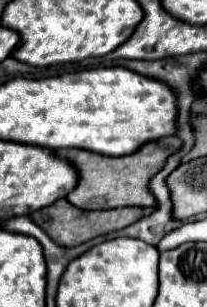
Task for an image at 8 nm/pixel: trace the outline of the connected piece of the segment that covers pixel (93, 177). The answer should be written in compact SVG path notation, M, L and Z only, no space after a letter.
M146 143L136 153L126 157L106 157L94 151L86 149L58 149L58 155L64 159L70 159L78 173L80 183L74 191L70 191L68 201L80 209L116 209L116 207L156 207L156 197L150 191L152 177L166 165L166 159L170 157L170 145L158 145Z

